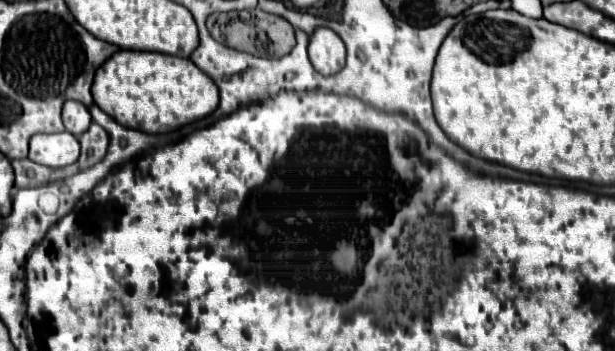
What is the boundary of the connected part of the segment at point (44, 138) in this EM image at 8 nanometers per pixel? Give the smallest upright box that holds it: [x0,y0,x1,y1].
[29,134,79,168]

